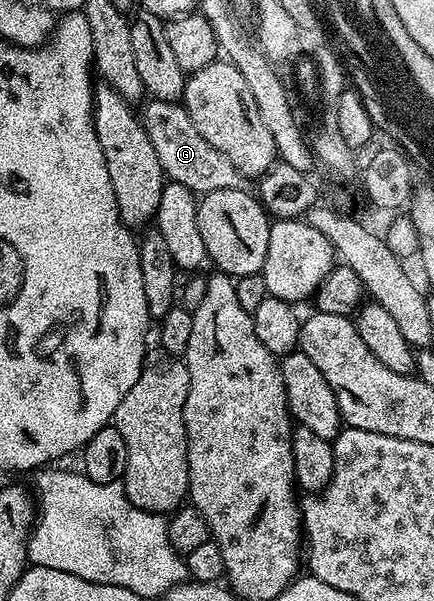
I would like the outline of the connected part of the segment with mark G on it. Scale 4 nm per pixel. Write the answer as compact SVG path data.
M151 99L146 103L145 111L141 113L141 122L153 142L153 149L157 152L168 180L185 185L196 195L217 192L219 189L250 190L250 178L240 173L227 155L218 152L202 137L186 107L178 102L163 102L160 99Z

